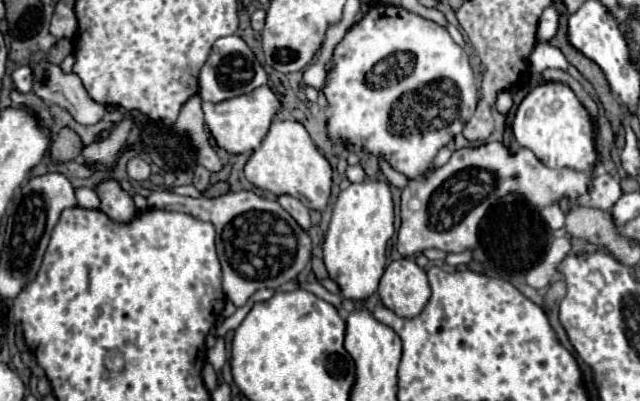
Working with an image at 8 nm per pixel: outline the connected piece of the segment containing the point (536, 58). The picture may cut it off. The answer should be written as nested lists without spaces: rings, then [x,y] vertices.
[[[538,44],[530,54],[528,62],[530,62],[530,78],[538,78],[546,68],[566,70],[568,66],[564,54],[558,48],[552,48],[552,44]]]

